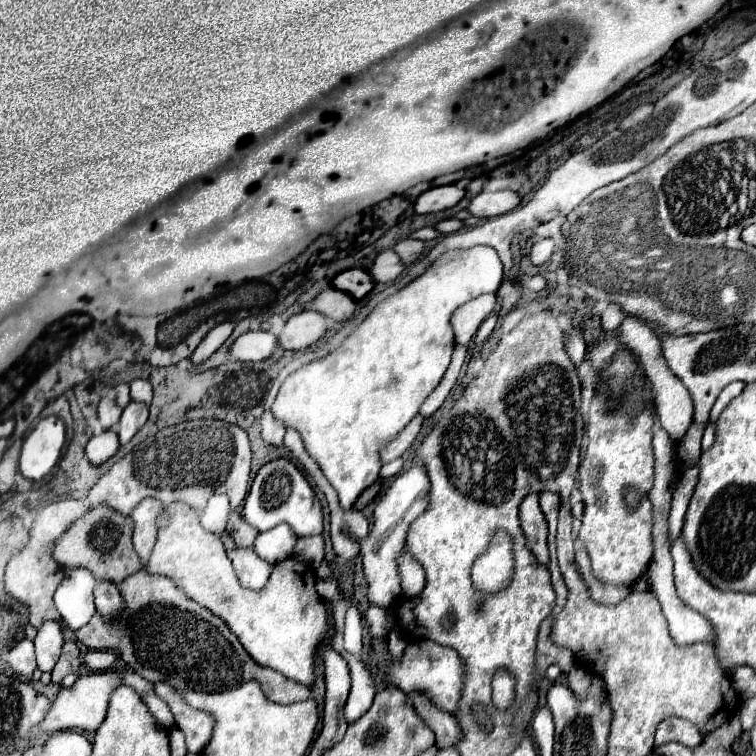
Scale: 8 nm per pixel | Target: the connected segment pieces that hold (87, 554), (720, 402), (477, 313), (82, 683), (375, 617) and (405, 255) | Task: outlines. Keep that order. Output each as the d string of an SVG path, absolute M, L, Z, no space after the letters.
M97 505L81 515L61 537L57 537L57 541L53 543L53 559L61 567L87 567L93 571L95 579L119 583L123 581L123 577L129 577L131 573L135 573L135 569L139 569L139 557L131 547L131 533L131 517L125 517L107 505Z
M729 383L723 391L721 391L721 395L717 397L717 401L715 401L715 405L713 405L713 409L711 409L711 423L715 423L717 421L717 417L719 417L719 413L725 409L725 405L733 399L733 397L737 397L739 395L739 391L743 391L743 387L745 387L745 383Z
M485 294L471 300L471 305L463 305L463 309L457 309L457 313L453 313L451 317L455 341L467 345L477 333L479 325L493 311L493 307L495 307L495 301L491 299L491 295Z
M97 671L97 673L89 673L79 677L71 687L61 687L61 691L57 693L55 701L51 703L49 713L45 715L45 719L39 723L39 729L45 733L55 733L55 731L63 731L63 729L79 729L79 731L95 731L105 717L107 711L107 701L109 701L109 693L113 689L117 689L121 685L121 679L117 673L109 673L109 671Z
M371 605L367 611L365 611L365 625L369 629L369 633L373 637L381 637L385 635L385 623L387 623L387 617L385 617L385 609L383 607L377 607L377 605Z
M403 239L399 243L395 243L393 251L401 257L401 261L407 265L411 261L415 261L419 257L419 253L423 251L425 243L423 241L415 241L415 239Z

